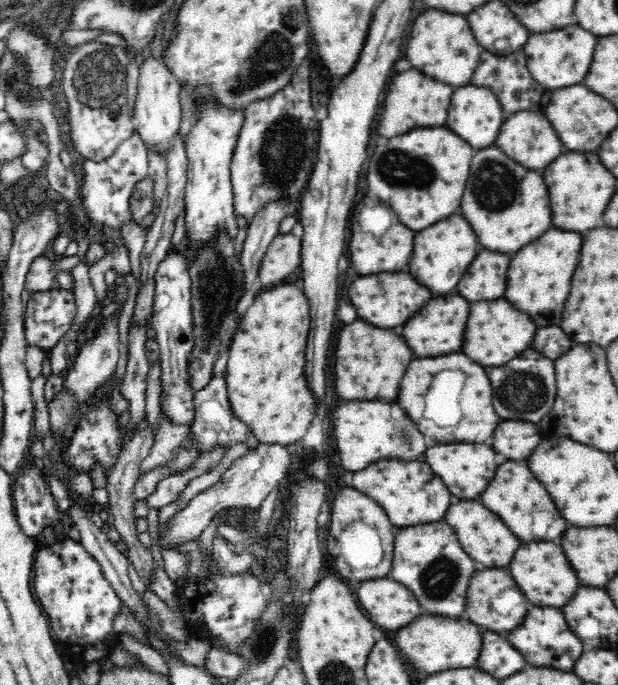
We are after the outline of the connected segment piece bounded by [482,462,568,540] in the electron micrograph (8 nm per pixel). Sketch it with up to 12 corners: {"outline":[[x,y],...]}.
{"outline":[[506,462],[482,494],[516,536],[534,540],[530,510],[546,508],[568,530],[528,464]]}

